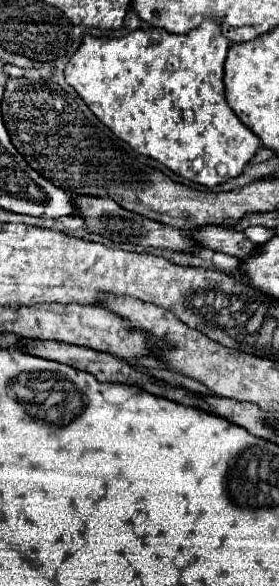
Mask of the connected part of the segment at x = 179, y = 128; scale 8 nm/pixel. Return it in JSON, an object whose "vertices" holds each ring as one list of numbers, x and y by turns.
{"vertices":[[203,21,185,35,173,35,163,29,147,27,131,31,119,39,87,37,65,67,67,83,79,93,93,115,107,125,117,137,131,145,137,153,151,157,173,173,215,187,227,179,239,177,249,159,257,153,261,141,249,131,225,101,223,63,231,41,221,33,219,23]]}

